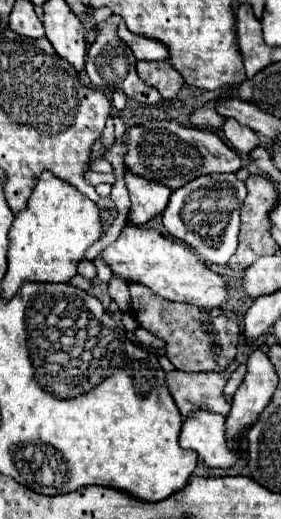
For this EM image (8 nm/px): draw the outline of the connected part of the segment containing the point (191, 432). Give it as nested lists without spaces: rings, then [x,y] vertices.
[[[195,410],[183,420],[179,446],[195,450],[211,468],[229,468],[239,458],[239,454],[231,454],[227,448],[225,416],[207,410]]]

